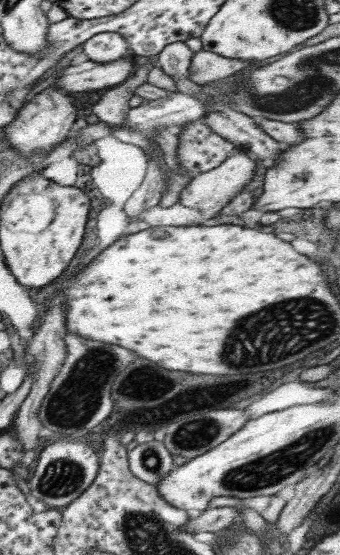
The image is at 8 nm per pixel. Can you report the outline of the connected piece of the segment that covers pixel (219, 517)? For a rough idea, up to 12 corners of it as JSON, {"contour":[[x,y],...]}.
{"contour":[[239,507],[206,508],[190,514],[182,530],[219,534]]}

